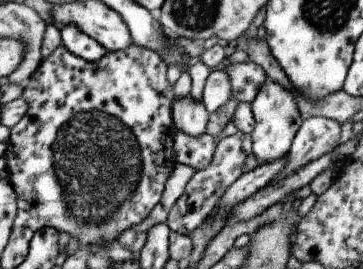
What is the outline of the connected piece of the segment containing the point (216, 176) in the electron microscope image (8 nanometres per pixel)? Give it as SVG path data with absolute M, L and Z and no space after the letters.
M241 131L223 138L216 144L211 162L203 170L195 171L193 178L189 180L185 187L185 192L169 211L165 224L170 230L190 236L210 215L227 189L243 174L245 158L251 153L252 136Z

